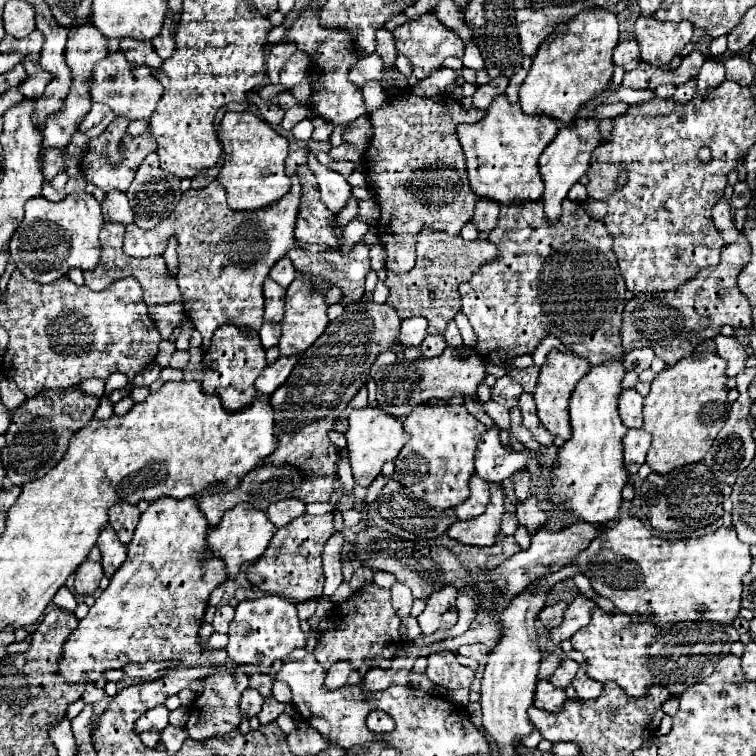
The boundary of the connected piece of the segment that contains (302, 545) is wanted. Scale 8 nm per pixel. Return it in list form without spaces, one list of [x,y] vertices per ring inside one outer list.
[[[299,516],[287,526],[279,528],[271,538],[269,548],[265,554],[247,568],[247,580],[257,586],[261,592],[277,594],[293,602],[305,602],[321,596],[323,590],[323,566],[321,566],[321,552],[327,540],[333,534],[333,516]]]

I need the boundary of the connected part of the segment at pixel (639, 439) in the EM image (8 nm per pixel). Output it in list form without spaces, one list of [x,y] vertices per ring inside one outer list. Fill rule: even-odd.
[[[631,428],[623,436],[623,454],[625,454],[625,468],[631,474],[637,474],[641,464],[645,464],[645,456],[651,444],[651,436],[645,430]]]

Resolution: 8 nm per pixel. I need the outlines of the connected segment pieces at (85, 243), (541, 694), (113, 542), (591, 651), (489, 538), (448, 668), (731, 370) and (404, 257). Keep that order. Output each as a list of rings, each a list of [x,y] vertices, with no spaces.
[[[75,190],[61,202],[49,202],[41,196],[31,198],[25,204],[25,218],[9,242],[9,252],[27,280],[51,284],[63,278],[71,268],[93,270],[97,266],[101,254],[101,226],[101,204],[85,190]]]
[[[541,680],[541,682],[537,682],[535,706],[537,706],[539,710],[559,712],[559,708],[563,708],[563,700],[567,700],[565,690],[551,686],[551,684],[549,684],[549,680]]]
[[[107,526],[107,528],[101,532],[101,536],[99,536],[99,540],[97,540],[97,546],[99,546],[101,554],[103,554],[101,564],[103,564],[105,576],[111,578],[111,576],[117,572],[117,568],[125,562],[127,546],[119,542],[119,538],[115,536],[115,530],[113,530],[111,526]]]
[[[595,608],[591,622],[573,638],[573,648],[585,656],[587,676],[597,682],[615,680],[629,696],[643,694],[653,684],[663,684],[671,694],[683,694],[691,684],[697,684],[713,672],[715,664],[729,654],[739,632],[731,624],[715,622],[681,622],[655,626],[651,622],[621,626],[619,612]]]
[[[491,484],[491,502],[487,510],[473,520],[455,522],[447,530],[447,536],[469,546],[493,546],[497,542],[495,534],[499,532],[501,516],[503,516],[503,492],[499,484]]]
[[[437,652],[437,654],[431,654],[427,660],[429,660],[427,676],[431,678],[431,682],[447,690],[469,688],[473,684],[475,672],[467,666],[461,666],[453,652]]]
[[[715,336],[715,350],[717,354],[727,362],[727,376],[737,376],[739,370],[745,368],[747,362],[747,354],[743,344],[739,344],[733,336]]]
[[[401,92],[389,96],[381,108],[369,114],[373,126],[373,138],[365,152],[365,166],[369,176],[369,190],[375,202],[381,206],[379,218],[379,238],[387,250],[387,270],[391,272],[407,272],[415,266],[415,236],[423,228],[443,230],[449,236],[461,232],[461,228],[471,220],[477,196],[471,192],[467,184],[465,172],[465,156],[461,144],[457,140],[455,128],[461,122],[479,122],[483,112],[477,108],[465,110],[451,96],[435,96],[435,98],[419,98],[413,92]]]

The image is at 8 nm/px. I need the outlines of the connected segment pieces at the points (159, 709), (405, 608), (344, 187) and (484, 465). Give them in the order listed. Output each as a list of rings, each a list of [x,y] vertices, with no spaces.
[[[155,706],[155,708],[151,708],[149,712],[145,712],[139,720],[137,720],[137,726],[135,726],[135,730],[137,730],[137,734],[141,734],[141,732],[145,732],[145,730],[163,730],[169,722],[167,722],[167,716],[169,716],[169,710],[167,710],[167,706]]]
[[[393,584],[391,588],[391,598],[393,598],[393,608],[397,612],[399,618],[407,618],[411,612],[411,604],[413,604],[413,594],[405,584]]]
[[[309,152],[309,156],[307,156],[307,168],[317,178],[321,200],[325,202],[325,206],[335,214],[341,212],[347,198],[351,196],[351,186],[347,184],[347,180],[341,174],[337,174],[333,170],[325,168],[323,164],[319,164],[319,160],[315,158],[313,152]]]
[[[493,424],[479,442],[475,468],[481,478],[487,482],[501,482],[503,478],[515,474],[527,466],[527,458],[539,460],[535,452],[509,452],[497,446],[497,424]]]

